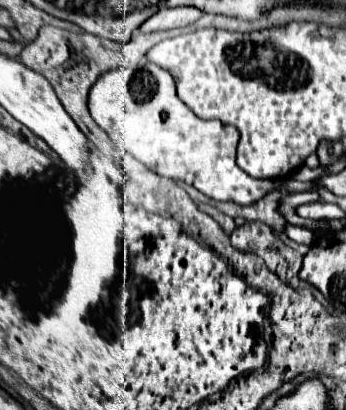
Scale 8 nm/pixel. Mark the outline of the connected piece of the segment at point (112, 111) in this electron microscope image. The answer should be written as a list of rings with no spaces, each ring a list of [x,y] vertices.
[[[148,63],[144,69],[114,69],[114,71],[102,73],[96,85],[92,87],[92,93],[88,97],[88,107],[90,107],[92,119],[110,135],[110,139],[118,149],[130,153],[134,159],[144,163],[160,177],[184,181],[216,201],[234,201],[240,205],[250,205],[260,197],[264,197],[268,191],[278,189],[278,181],[256,181],[236,165],[238,135],[240,135],[238,129],[218,119],[196,117],[178,99],[176,83],[172,75],[154,63]]]

